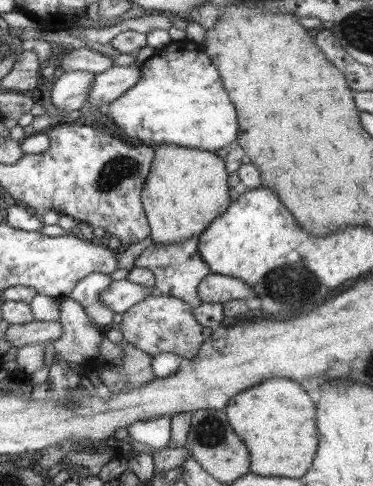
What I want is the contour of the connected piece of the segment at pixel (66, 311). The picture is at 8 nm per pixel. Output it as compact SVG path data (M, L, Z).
M71 297L60 299L59 308L61 336L51 342L59 357L79 365L92 357L100 357L102 331L84 308Z

